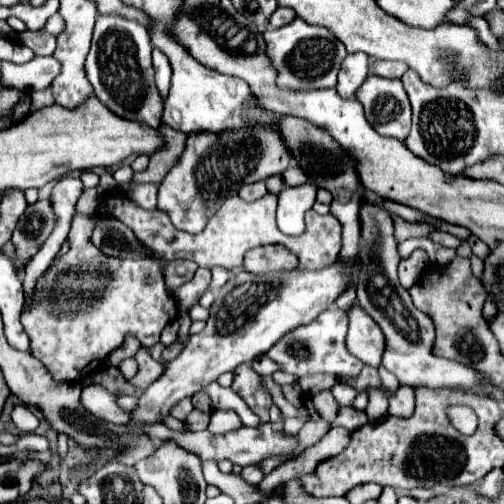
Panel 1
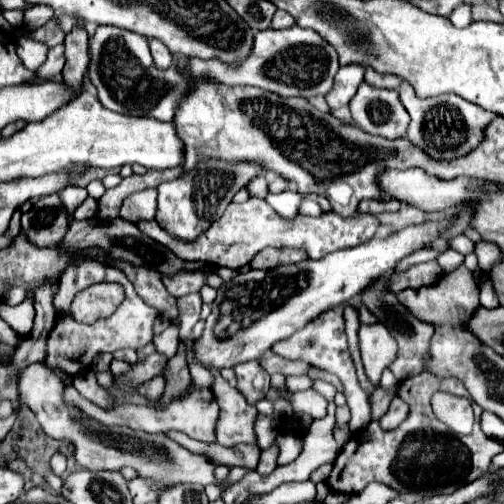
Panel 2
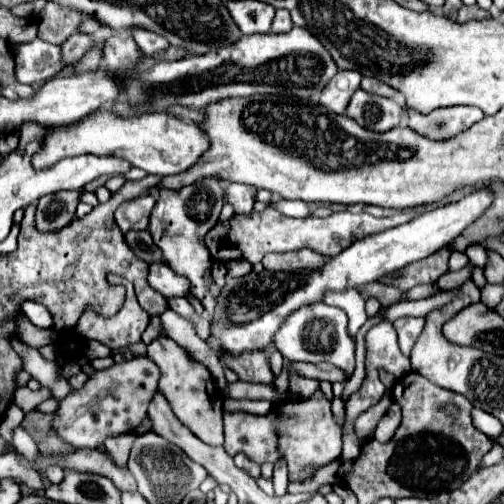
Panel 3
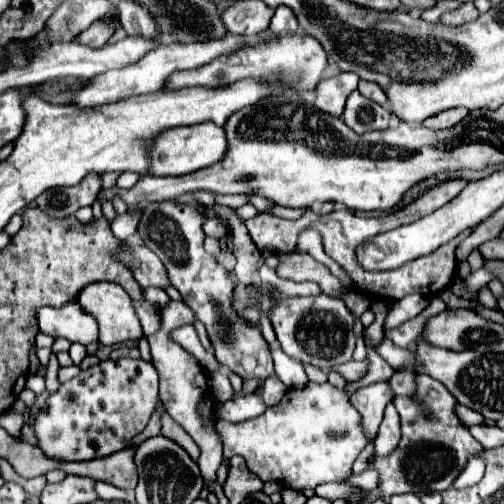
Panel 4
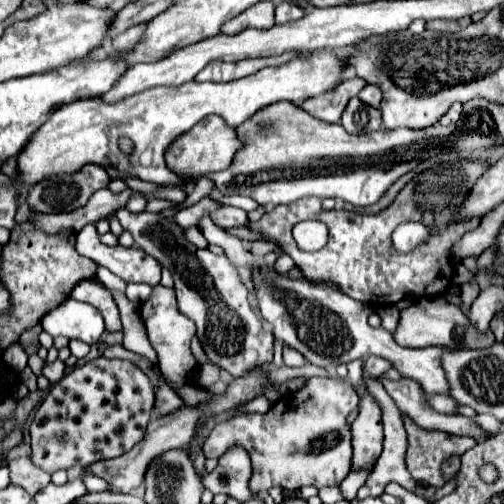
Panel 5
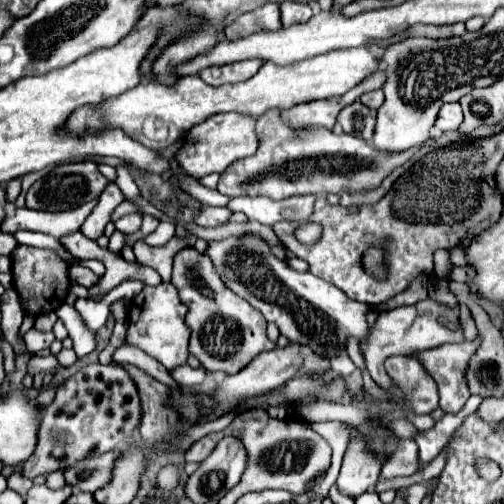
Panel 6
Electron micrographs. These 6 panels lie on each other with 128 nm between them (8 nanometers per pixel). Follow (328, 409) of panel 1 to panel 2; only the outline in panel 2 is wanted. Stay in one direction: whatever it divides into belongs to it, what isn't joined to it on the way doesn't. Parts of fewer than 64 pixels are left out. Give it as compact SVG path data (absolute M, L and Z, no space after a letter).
M304 390L304 392L292 392L290 394L294 412L306 412L312 418L324 418L326 416L326 408L328 408L328 400L318 394L316 390Z

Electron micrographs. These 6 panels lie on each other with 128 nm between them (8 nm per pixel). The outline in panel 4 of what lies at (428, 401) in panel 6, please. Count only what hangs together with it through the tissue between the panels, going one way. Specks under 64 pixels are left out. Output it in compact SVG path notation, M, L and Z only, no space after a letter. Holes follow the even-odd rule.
M352 360L352 362L348 362L348 364L334 366L332 370L338 372L346 382L354 382L354 380L360 380L360 378L366 374L366 366L368 366L366 360L364 360L364 362L356 362L356 360ZM456 406L456 414L460 416L460 420L464 422L464 424L468 424L468 426L482 426L484 424L484 416L482 414L478 414L478 412L474 412L474 410L470 410L470 408L466 408L466 406Z

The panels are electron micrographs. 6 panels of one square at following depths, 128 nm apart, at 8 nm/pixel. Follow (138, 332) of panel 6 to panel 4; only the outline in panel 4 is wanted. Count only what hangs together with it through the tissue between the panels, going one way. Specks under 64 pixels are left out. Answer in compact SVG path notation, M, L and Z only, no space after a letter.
M170 302L166 308L162 308L160 312L160 318L162 318L162 328L160 332L156 332L154 336L148 336L148 342L150 342L150 354L152 354L152 364L156 366L158 374L160 374L160 400L164 402L168 414L178 422L182 424L182 428L186 428L186 432L194 438L194 442L200 446L202 450L202 456L198 460L198 466L200 466L200 472L202 472L202 478L204 478L204 484L208 486L210 482L216 480L216 470L222 462L222 442L220 442L220 436L218 436L218 430L216 430L216 420L212 418L210 422L206 422L202 416L200 416L200 404L204 402L204 398L210 396L210 388L208 388L208 380L206 380L206 372L204 368L198 364L198 360L186 352L180 344L172 342L168 338L170 330L178 328L178 326L184 326L184 324L192 324L194 322L194 312L184 304L184 302Z

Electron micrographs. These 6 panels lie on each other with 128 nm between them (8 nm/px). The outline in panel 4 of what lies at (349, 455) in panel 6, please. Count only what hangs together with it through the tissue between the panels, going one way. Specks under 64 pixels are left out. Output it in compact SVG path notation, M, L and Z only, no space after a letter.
M388 382L370 384L366 388L356 390L350 396L352 406L362 414L362 424L370 438L376 436L376 428L380 426L384 408L388 402L392 402L392 398L394 398L394 394L392 394L392 388Z

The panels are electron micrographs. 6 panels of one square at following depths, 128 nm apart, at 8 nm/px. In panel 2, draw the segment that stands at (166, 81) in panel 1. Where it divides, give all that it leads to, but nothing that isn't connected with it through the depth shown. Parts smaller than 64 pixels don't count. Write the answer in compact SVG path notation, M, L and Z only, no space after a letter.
M156 38L150 40L150 50L152 50L152 56L154 56L154 64L160 68L160 70L168 70L172 66L172 54L170 50Z

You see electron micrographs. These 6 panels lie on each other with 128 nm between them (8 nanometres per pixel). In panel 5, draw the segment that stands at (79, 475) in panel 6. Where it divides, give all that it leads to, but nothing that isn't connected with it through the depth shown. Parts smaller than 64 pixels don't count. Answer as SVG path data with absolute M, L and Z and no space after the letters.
M84 476L84 484L88 488L88 492L104 492L104 490L110 490L108 482L96 478L96 476Z

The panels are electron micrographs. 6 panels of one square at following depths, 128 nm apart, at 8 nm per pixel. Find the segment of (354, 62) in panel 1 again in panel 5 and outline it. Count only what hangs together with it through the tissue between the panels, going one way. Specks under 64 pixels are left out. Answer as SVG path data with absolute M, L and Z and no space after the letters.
M350 78L350 80L342 80L336 88L312 96L310 100L304 100L300 104L300 108L304 108L308 114L324 120L324 122L338 122L348 100L352 96L356 96L360 92L360 88L364 88L364 80L362 78Z

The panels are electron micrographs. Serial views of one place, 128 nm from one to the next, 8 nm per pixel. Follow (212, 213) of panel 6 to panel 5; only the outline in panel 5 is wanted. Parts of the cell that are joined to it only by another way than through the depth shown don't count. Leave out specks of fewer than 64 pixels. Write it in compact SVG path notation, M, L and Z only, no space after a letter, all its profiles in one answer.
M224 206L220 210L216 210L212 216L216 226L220 228L232 228L232 226L244 226L248 222L248 214L240 208L232 208L232 206Z

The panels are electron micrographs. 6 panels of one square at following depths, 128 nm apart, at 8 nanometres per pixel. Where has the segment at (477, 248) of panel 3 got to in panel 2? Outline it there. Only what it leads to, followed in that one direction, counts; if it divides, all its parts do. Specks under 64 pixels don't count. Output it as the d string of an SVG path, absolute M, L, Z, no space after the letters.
M454 236L448 240L448 244L452 250L456 250L460 254L470 254L474 250L474 242L470 242L466 236Z

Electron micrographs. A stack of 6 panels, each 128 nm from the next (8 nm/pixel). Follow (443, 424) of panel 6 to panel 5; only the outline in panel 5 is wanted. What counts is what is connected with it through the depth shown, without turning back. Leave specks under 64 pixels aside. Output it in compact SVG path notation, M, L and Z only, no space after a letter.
M356 358L356 360L352 360L348 364L348 380L354 384L358 396L364 396L366 394L366 390L360 388L360 382L362 382L362 360L360 358Z

